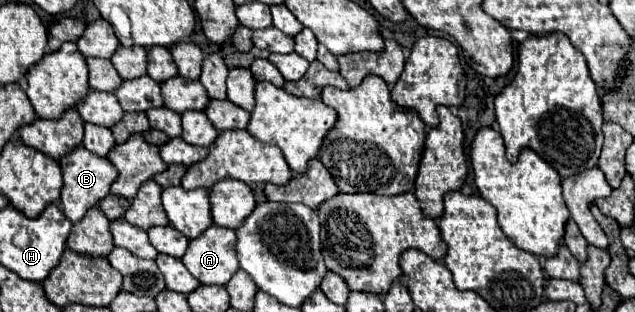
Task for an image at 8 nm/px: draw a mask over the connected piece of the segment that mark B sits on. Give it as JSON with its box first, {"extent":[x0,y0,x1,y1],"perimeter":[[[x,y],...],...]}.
{"extent":[59,147,117,223],"perimeter":[[[77,147],[73,153],[65,155],[59,161],[59,165],[63,171],[63,189],[61,189],[59,209],[63,211],[65,217],[69,217],[73,223],[77,223],[87,213],[87,209],[99,205],[99,201],[109,195],[109,187],[117,179],[117,169],[111,165],[109,159],[93,155],[85,147]]]}

